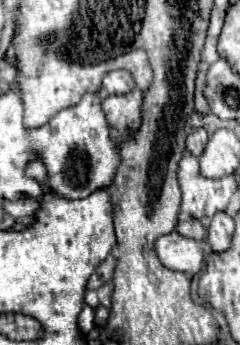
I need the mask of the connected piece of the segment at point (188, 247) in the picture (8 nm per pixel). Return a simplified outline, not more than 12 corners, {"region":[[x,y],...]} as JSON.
{"region":[[178,232],[160,236],[156,254],[170,270],[202,270],[200,242]]}

